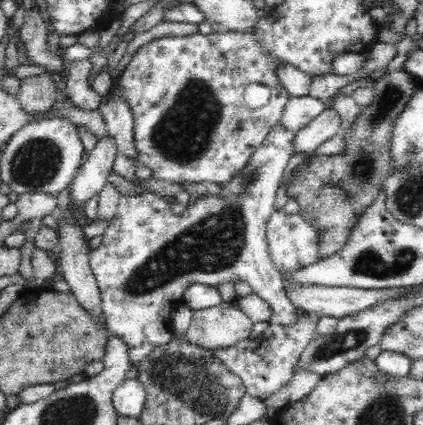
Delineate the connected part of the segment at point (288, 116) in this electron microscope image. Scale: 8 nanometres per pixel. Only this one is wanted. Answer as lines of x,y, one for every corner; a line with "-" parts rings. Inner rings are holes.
311,94
290,97
280,117
280,123
297,134
316,117
319,117
326,107
327,101
321,101

